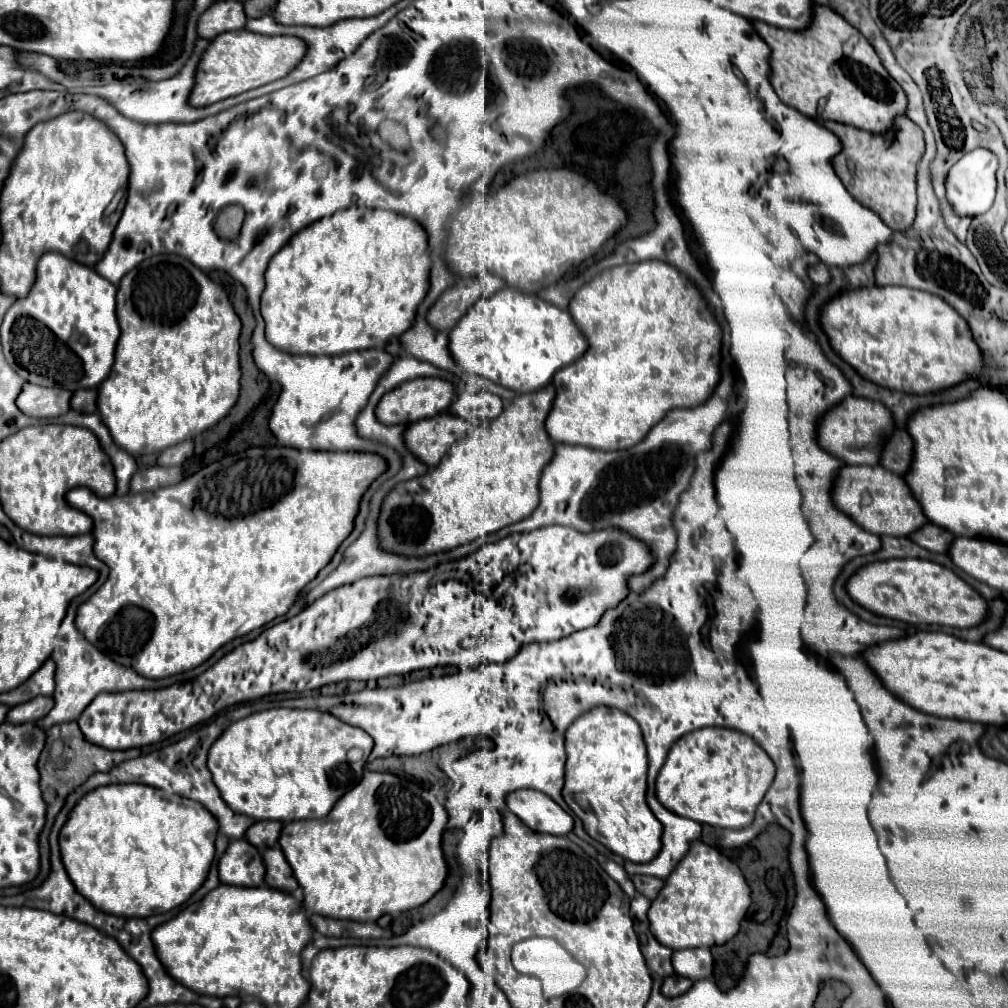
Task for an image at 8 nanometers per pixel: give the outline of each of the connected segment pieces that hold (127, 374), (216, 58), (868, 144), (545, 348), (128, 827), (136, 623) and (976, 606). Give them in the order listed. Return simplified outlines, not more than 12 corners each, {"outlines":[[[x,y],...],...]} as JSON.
{"outlines":[[[178,254],[124,276],[98,388],[112,438],[156,454],[240,394],[240,318]],[[248,30],[212,40],[192,106],[284,78],[306,54],[296,36]],[[822,122],[844,144],[834,168],[892,230],[916,218],[924,132],[884,136]],[[516,288],[450,330],[456,364],[528,394],[588,350],[568,310]],[[100,786],[60,832],[98,910],[146,918],[206,880],[216,818]],[[248,448],[66,494],[110,576],[76,616],[146,678],[296,602],[372,452]],[[918,558],[874,562],[846,584],[860,606],[968,630],[988,602]]]}

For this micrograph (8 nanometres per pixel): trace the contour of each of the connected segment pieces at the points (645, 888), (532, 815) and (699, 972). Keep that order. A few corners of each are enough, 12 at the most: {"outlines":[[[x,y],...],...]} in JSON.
{"outlines":[[[632,876],[636,890],[650,900],[664,882],[654,876]],[[540,790],[508,808],[534,832],[566,836],[574,818]],[[710,948],[676,950],[676,974],[690,980],[712,978]]]}

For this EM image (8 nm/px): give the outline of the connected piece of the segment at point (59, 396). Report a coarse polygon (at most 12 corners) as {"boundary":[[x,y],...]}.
{"boundary":[[24,384],[16,404],[26,416],[70,410],[70,392]]}

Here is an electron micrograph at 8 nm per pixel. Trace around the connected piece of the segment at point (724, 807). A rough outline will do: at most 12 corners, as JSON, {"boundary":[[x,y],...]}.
{"boundary":[[748,734],[682,736],[656,780],[674,814],[746,828],[774,782]]}

